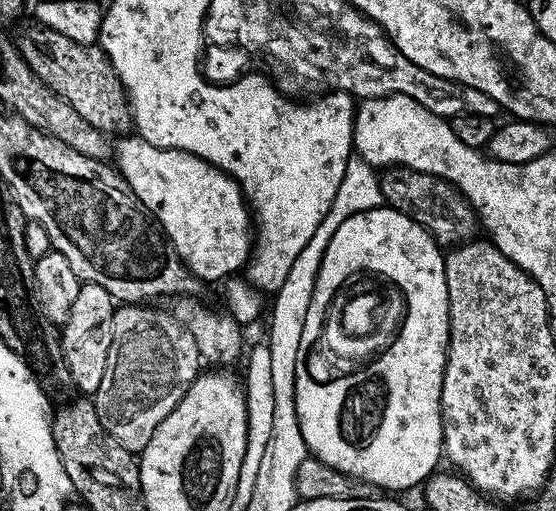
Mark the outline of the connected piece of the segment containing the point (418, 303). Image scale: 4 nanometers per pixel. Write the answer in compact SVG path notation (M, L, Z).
M383 205L381 207L368 209L366 212L356 213L355 216L349 217L344 221L340 229L337 229L336 233L332 234L332 239L328 241L328 247L327 251L324 253L323 261L326 265L331 265L331 263L346 263L347 272L350 273L376 269L378 271L386 271L386 275L394 275L394 279L398 279L398 283L402 283L402 287L406 287L406 291L410 295L410 319L406 322L406 331L402 331L402 339L398 339L398 343L394 343L394 351L390 351L390 355L386 355L386 359L382 359L382 363L374 363L374 367L370 367L370 371L365 371L362 375L354 375L354 379L342 379L342 383L334 383L334 387L314 387L314 383L310 383L310 379L306 379L306 371L296 371L296 413L300 421L300 431L304 433L306 450L313 458L320 460L324 465L330 466L332 469L338 470L342 474L348 474L352 478L360 478L363 479L364 482L370 482L376 486L377 489L381 489L386 493L394 493L390 491L406 491L409 487L416 486L417 483L418 486L425 484L426 480L429 479L431 475L435 474L437 467L434 466L437 465L438 458L441 460L444 455L444 448L442 446L442 382L444 381L444 369L446 368L446 346L450 344L450 314L448 313L448 285L446 284L446 261L443 248L435 243L429 231L427 231L425 227L421 227L412 217L408 217L404 213L394 210L394 208L389 205Z

